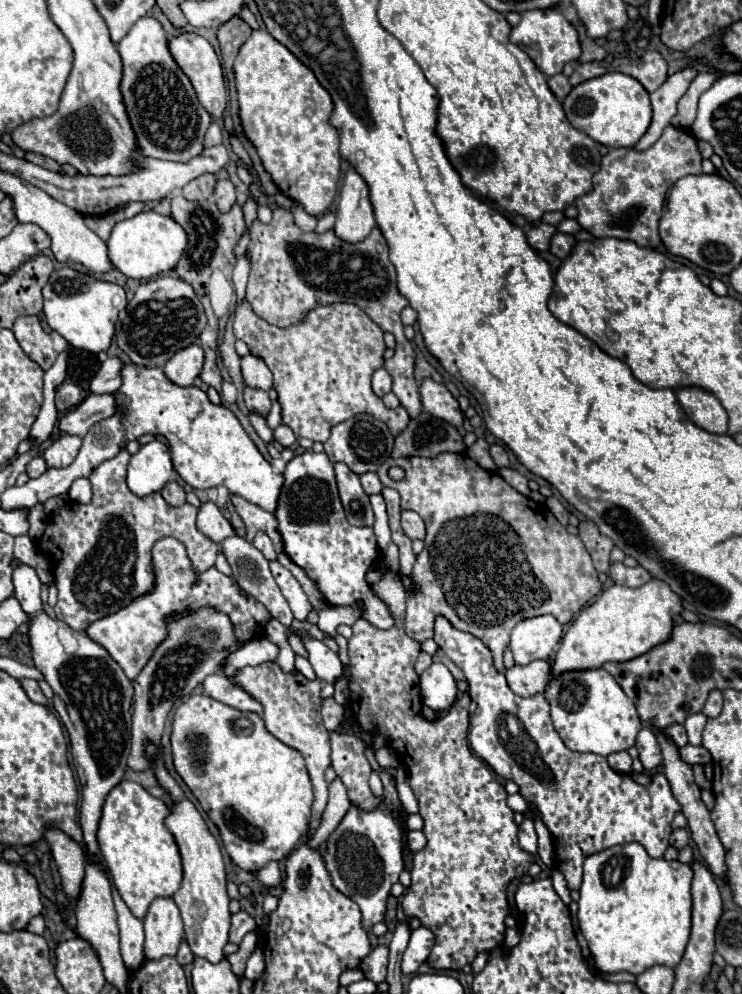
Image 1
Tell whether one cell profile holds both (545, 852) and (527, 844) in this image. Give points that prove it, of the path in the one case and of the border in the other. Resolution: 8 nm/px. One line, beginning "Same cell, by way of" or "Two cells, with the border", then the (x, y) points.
Two cells, with the border (529, 815), (533, 819), (534, 827), (538, 836), (537, 855)

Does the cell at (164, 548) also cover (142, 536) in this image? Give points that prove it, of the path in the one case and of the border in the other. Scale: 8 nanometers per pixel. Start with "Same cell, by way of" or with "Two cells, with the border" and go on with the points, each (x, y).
Two cells, with the border (152, 586), (154, 572), (151, 550), (159, 538), (170, 536), (180, 540), (188, 550), (193, 568), (197, 571)

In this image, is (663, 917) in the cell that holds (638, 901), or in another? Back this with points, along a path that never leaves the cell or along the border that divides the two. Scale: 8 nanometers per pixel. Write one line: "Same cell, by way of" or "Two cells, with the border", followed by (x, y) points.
Same cell, by way of (655, 906)

